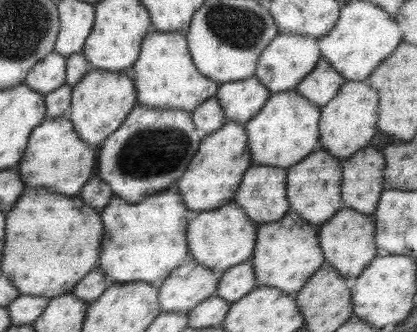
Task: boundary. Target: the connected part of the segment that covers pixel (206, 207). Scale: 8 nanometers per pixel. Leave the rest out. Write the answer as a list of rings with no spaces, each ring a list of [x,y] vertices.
[[[227,122],[218,131],[210,133],[200,142],[196,157],[177,181],[176,191],[191,214],[210,211],[228,204],[235,197],[240,179],[252,167],[248,138],[244,125]]]

